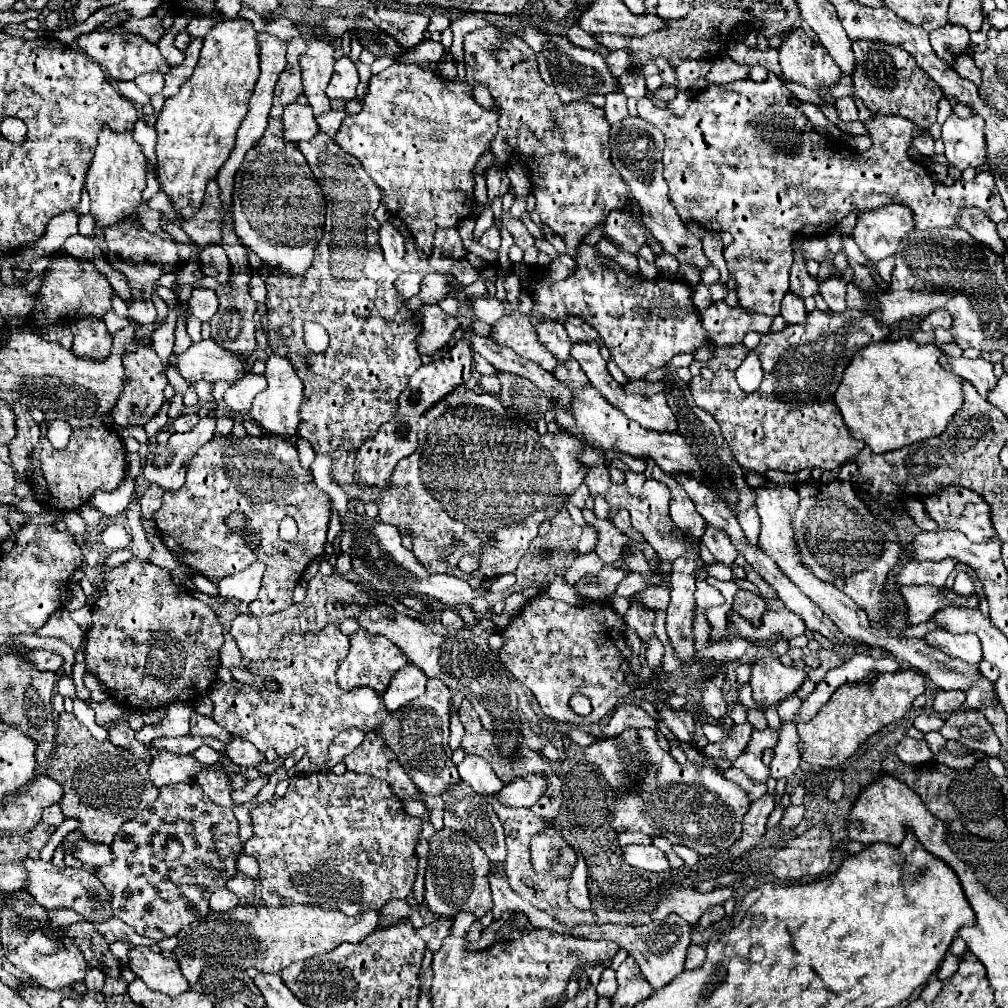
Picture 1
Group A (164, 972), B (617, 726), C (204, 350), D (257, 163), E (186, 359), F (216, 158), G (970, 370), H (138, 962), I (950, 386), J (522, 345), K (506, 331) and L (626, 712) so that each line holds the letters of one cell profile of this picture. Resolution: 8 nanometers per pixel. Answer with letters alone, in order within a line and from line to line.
A H
B L
C E
D
F
G
I
J K

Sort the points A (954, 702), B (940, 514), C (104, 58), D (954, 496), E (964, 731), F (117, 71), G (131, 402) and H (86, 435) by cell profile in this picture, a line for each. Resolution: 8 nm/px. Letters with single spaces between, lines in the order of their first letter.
A
B D
C F
E
G
H

